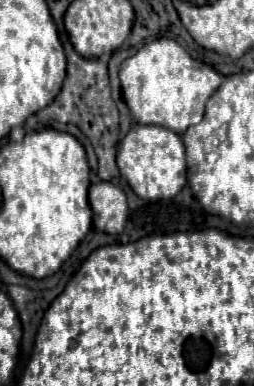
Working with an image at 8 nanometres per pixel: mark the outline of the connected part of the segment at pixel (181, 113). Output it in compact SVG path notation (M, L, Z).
M159 38L159 40L147 42L135 56L127 58L121 64L119 78L121 78L123 98L125 98L127 106L129 106L135 122L139 122L139 124L155 124L155 126L175 130L175 134L183 134L189 126L201 122L203 112L205 112L205 102L219 88L219 84L223 84L225 75L213 70L211 66L207 66L203 62L193 60L175 40Z

